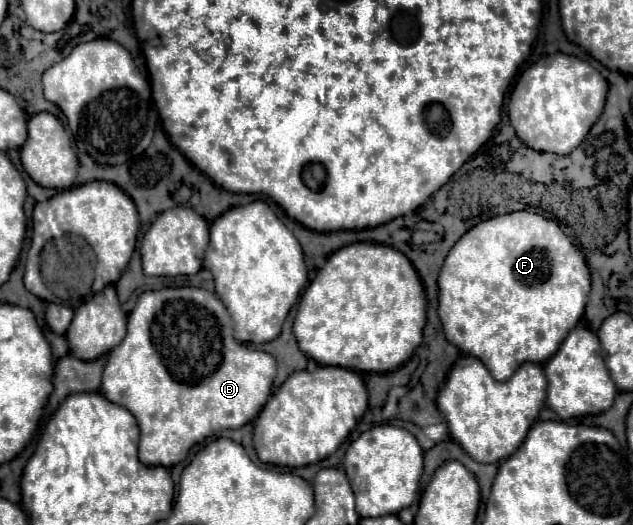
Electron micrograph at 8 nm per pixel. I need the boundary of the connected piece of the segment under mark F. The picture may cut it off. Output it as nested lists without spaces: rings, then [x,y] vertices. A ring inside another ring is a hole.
[[[515,211],[475,225],[449,251],[439,273],[439,317],[453,345],[483,361],[497,381],[507,381],[523,363],[545,365],[557,353],[567,333],[581,321],[589,291],[585,259],[559,225],[531,211]]]

